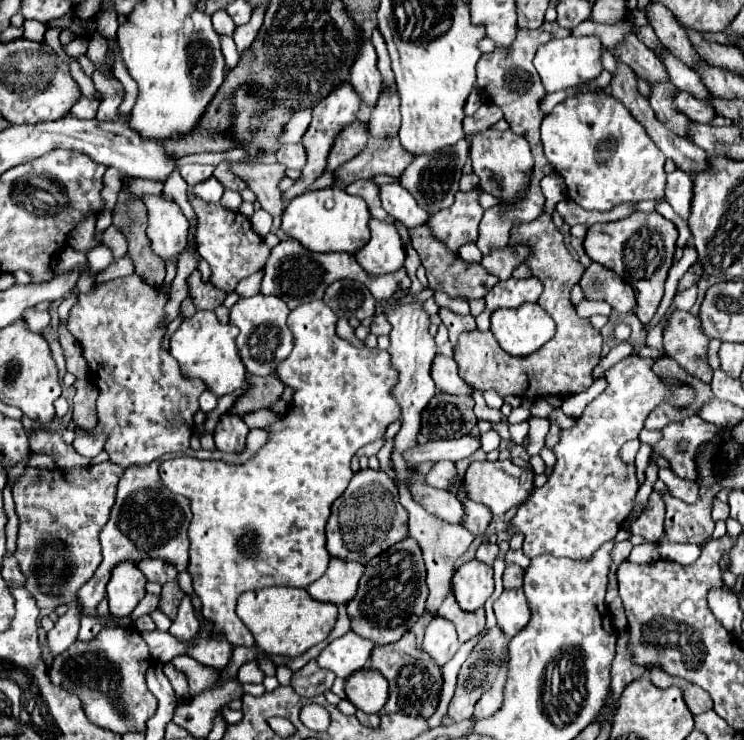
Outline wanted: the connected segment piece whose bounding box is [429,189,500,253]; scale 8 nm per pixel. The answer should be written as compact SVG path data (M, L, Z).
M473 189L467 193L459 191L451 209L443 209L443 213L435 213L429 219L429 229L437 241L457 253L461 245L475 243L479 239L479 221L483 217L483 209L499 203L499 199L481 189Z

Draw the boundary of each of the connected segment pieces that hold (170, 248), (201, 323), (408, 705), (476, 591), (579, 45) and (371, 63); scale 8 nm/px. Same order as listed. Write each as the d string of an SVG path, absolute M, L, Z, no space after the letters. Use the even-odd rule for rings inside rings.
M161 195L145 197L145 207L149 211L147 237L153 253L161 257L165 265L177 263L187 247L189 221L175 201L167 201Z
M197 311L191 319L185 319L171 337L171 355L179 363L179 369L185 377L197 377L205 383L207 391L223 397L243 387L247 369L239 359L235 337L239 329L231 323L223 325L217 321L213 311Z
M407 631L399 641L389 645L375 645L369 657L369 667L377 669L389 683L389 701L379 711L379 715L403 711L411 715L431 717L435 713L439 693L441 693L441 669L435 667L431 657L415 647L415 635Z
M475 559L463 563L453 575L453 591L461 609L475 611L483 607L495 591L493 567Z
M565 37L565 39L555 39L537 49L537 55L533 59L533 65L543 81L543 87L547 93L573 87L579 83L589 83L601 73L601 41L597 37Z
M369 39L359 43L359 61L355 61L355 69L351 71L351 87L367 101L367 107L375 107L381 97L381 73L377 69L377 55Z

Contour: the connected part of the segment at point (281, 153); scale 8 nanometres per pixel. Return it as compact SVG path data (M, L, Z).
M295 143L295 145L283 145L277 153L277 161L289 169L303 169L307 157L305 157L305 147L303 143Z

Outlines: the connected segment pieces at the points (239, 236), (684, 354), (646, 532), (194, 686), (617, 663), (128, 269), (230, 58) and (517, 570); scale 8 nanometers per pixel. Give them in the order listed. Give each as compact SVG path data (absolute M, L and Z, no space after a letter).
M191 199L191 205L199 217L197 251L211 267L211 283L221 291L231 293L231 291L235 291L235 287L241 279L263 269L263 265L269 257L269 247L263 241L263 237L251 229L251 223L245 215L223 209L219 203L207 205L205 201Z
M675 311L663 331L663 343L667 357L675 359L689 375L711 381L713 371L707 365L707 345L709 339L699 329L699 319L687 311Z
M653 491L649 497L649 505L647 509L641 513L641 517L633 523L631 531L635 535L641 535L647 541L659 541L665 535L665 513L663 513L665 505L661 499L661 493Z
M175 657L175 661L171 661L171 663L175 665L175 669L185 673L185 677L191 685L191 695L199 693L199 689L207 689L207 685L211 685L211 681L215 681L215 673L211 673L211 669L203 669L203 665L199 665L191 657Z
M621 633L617 641L617 655L613 659L613 669L611 669L611 689L615 689L615 703L619 699L619 693L623 691L623 685L631 683L643 673L645 673L643 667L631 663L627 653L627 633Z
M125 254L119 260L113 262L105 270L96 275L95 282L105 282L118 277L128 276L134 273L134 265L131 259Z
M220 34L221 51L225 57L225 61L229 69L233 69L240 61L240 56L237 52L236 45L232 37Z
M507 565L505 573L503 573L503 587L505 589L523 587L523 575L525 575L525 571L519 565Z

